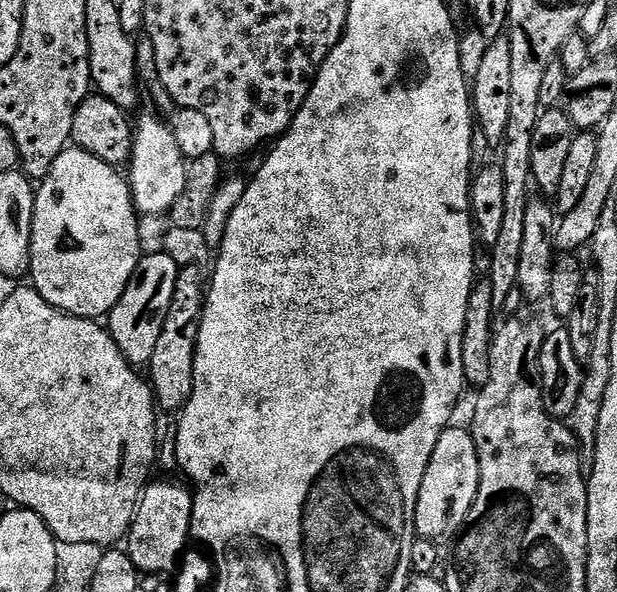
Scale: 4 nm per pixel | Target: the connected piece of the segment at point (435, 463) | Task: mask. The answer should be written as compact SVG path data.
M448 425L437 437L437 449L433 449L433 457L429 457L429 465L425 469L425 477L419 481L419 495L415 498L415 534L421 539L442 541L447 534L458 532L467 519L469 509L473 509L477 489L479 488L479 458L475 448L475 439L466 426Z

